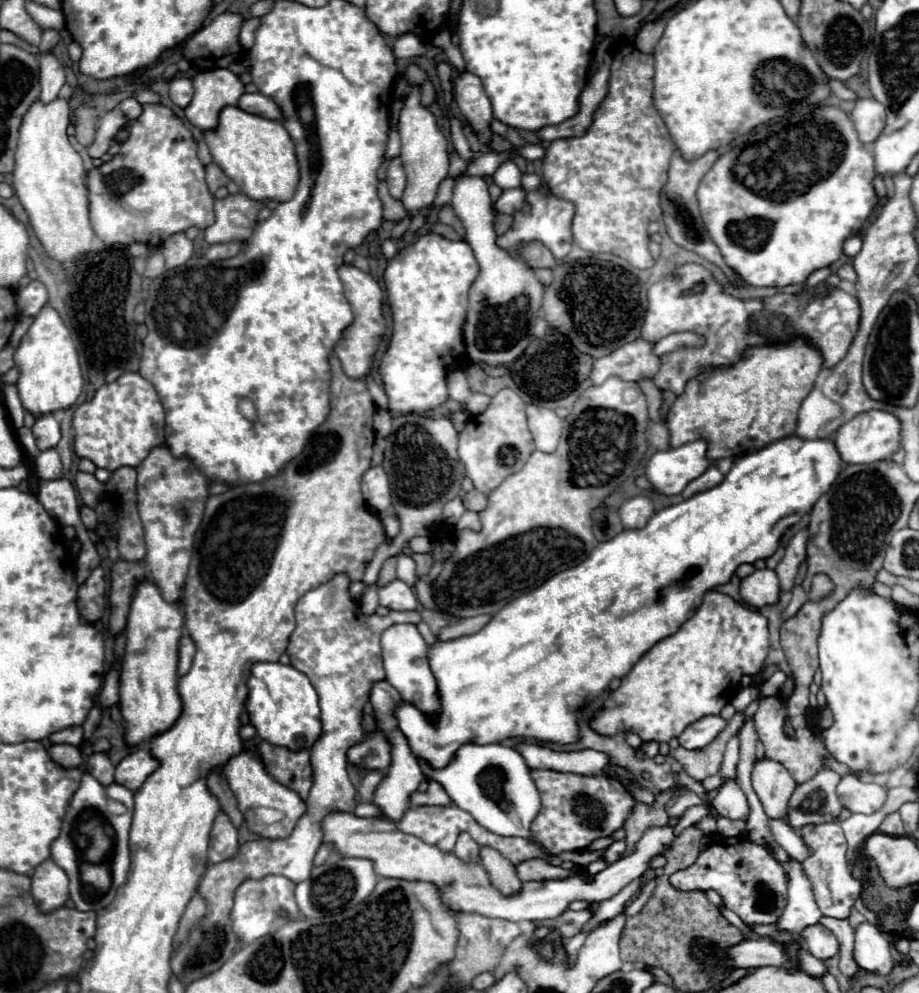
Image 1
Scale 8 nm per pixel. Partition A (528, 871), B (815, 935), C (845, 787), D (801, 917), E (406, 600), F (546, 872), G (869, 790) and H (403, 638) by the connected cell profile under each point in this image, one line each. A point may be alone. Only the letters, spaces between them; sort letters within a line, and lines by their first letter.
A F
B
C G
D
E
H

